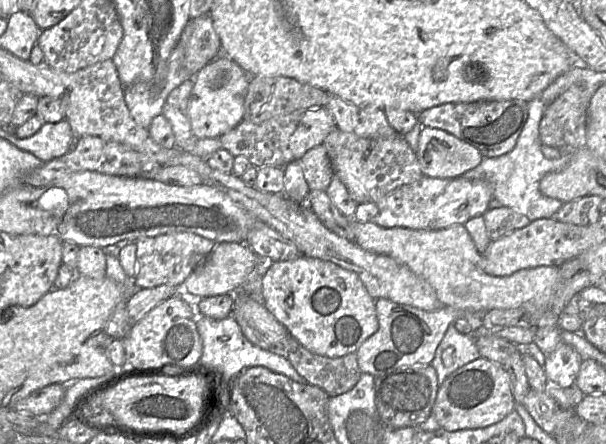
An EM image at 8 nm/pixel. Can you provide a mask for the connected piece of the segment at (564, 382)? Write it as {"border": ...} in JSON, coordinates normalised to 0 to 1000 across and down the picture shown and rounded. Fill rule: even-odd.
{"border":[[[924,773],[903,802],[898,838],[904,860],[937,874],[949,865],[959,818],[959,804],[942,779]]]}

